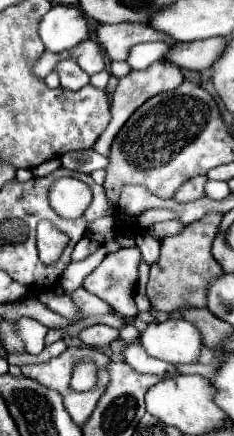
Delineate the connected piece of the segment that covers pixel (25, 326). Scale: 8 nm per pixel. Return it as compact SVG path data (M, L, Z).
M22 317L16 322L17 334L24 340L29 354L37 355L44 349L44 340L48 330L39 322L27 317Z

